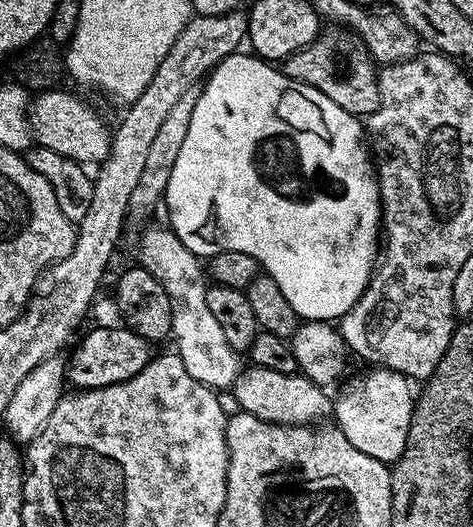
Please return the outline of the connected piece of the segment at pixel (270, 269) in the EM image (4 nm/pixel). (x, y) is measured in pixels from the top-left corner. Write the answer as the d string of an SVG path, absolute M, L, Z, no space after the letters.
M235 53L224 57L214 70L207 74L201 84L198 100L192 109L192 119L188 121L188 133L184 136L184 145L180 145L180 153L176 157L176 165L172 165L172 177L168 177L168 185L164 196L164 208L170 214L169 230L187 247L193 255L212 257L216 253L231 251L232 253L248 253L265 274L280 285L280 293L284 293L284 301L292 305L302 321L338 321L356 305L356 301L364 293L374 273L376 260L380 254L380 228L382 225L382 198L378 192L376 168L364 138L364 123L361 118L336 105L336 101L324 97L320 89L312 89L312 85L304 85L300 81L283 75L273 62L260 59L253 53Z

